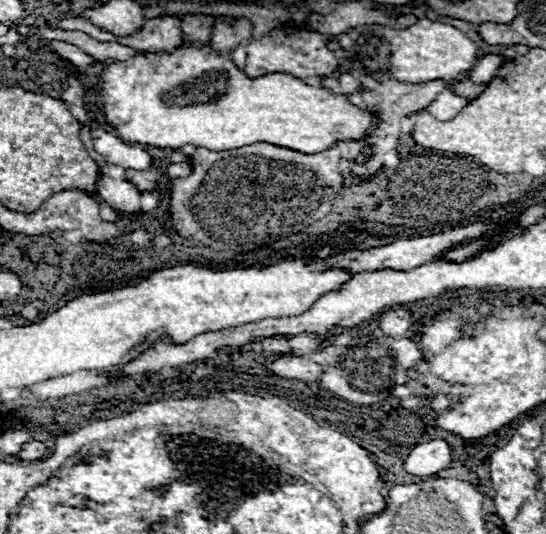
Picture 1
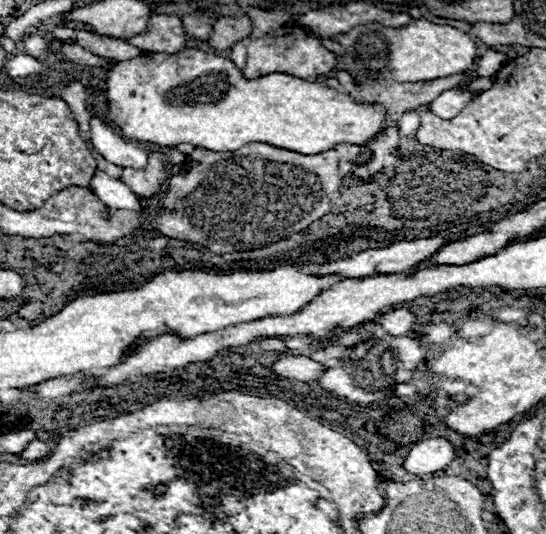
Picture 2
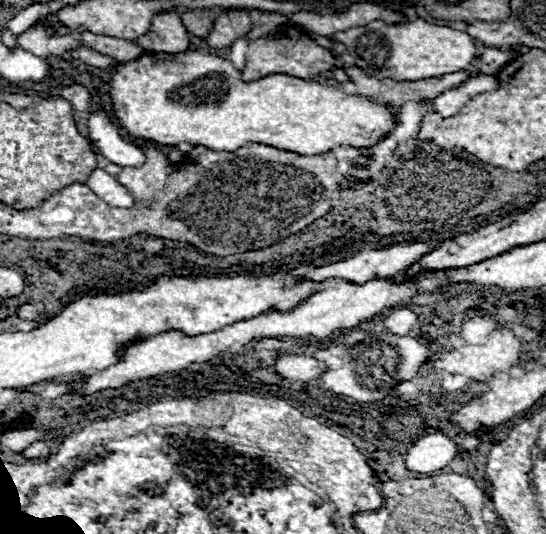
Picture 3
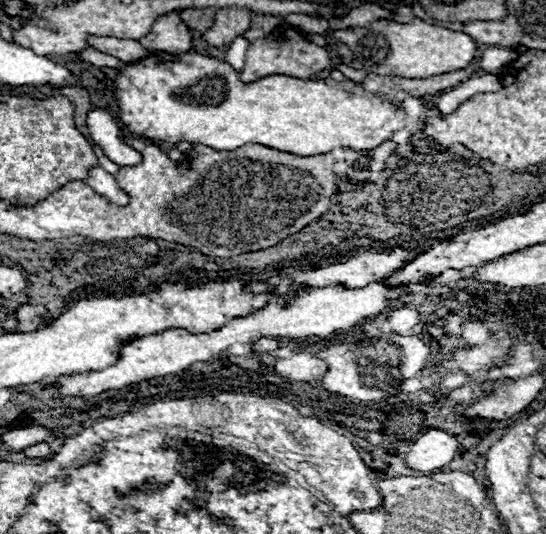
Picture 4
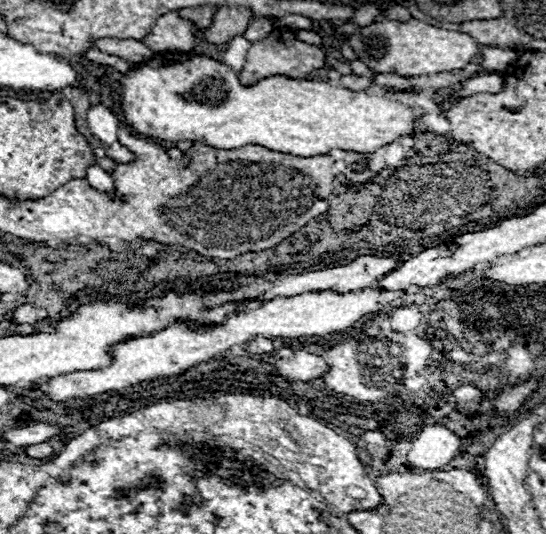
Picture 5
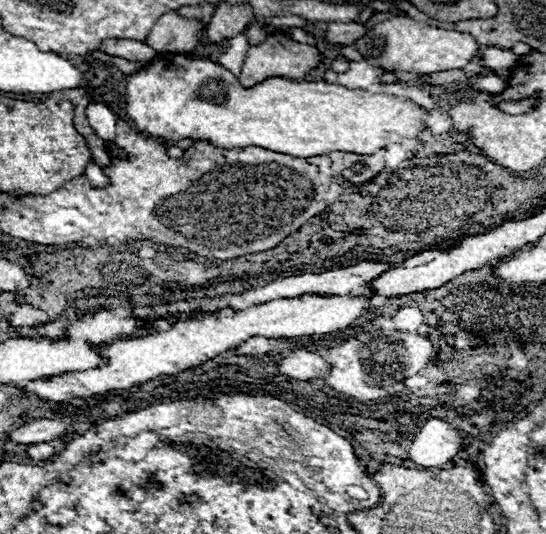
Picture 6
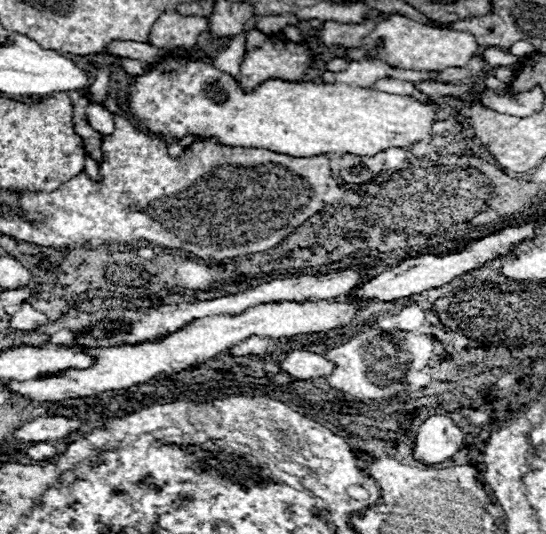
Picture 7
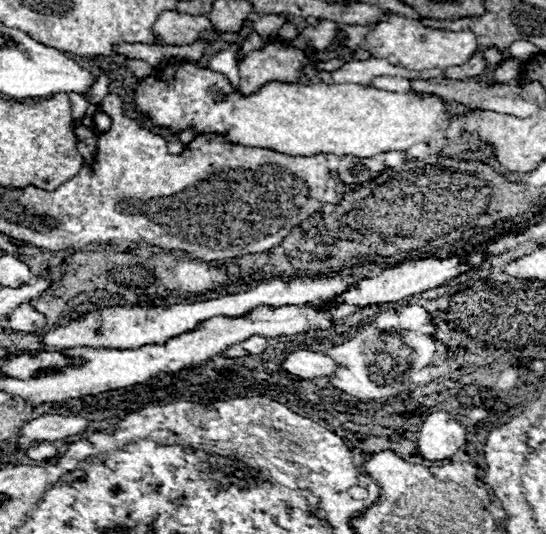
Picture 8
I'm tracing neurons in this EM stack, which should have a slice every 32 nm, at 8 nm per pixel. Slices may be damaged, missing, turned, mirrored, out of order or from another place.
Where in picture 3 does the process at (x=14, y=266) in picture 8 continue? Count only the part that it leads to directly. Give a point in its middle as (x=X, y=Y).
(x=7, y=283)

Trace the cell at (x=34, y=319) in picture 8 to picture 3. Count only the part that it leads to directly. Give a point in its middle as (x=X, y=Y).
(x=26, y=312)

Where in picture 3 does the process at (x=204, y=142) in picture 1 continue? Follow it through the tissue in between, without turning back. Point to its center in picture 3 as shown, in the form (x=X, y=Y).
(x=166, y=98)

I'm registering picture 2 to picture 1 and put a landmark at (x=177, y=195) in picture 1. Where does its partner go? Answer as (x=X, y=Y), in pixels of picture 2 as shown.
(x=177, y=195)

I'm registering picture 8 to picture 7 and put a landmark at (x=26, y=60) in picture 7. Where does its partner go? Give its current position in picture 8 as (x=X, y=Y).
(x=26, y=60)

